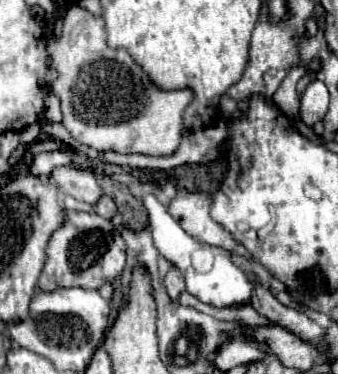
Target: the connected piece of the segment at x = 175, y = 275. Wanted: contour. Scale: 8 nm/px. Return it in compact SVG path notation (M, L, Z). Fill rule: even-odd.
M172 267L172 269L166 273L164 285L166 285L168 295L174 297L174 299L184 291L184 277L182 277L182 273L178 271L178 267Z

